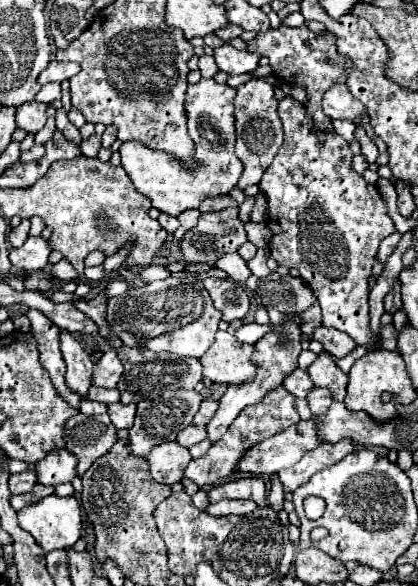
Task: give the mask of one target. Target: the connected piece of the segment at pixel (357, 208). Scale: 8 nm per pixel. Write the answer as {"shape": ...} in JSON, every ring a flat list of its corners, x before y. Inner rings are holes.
{"shape":[[285,96,279,102,279,116,283,122,285,142,259,182,259,190,269,200,267,226,273,234,269,240,271,258,281,266,299,270,301,278,309,284,321,304,323,326,349,334,357,346,373,352,381,348,381,340,369,326,369,276,379,242,395,232,393,220,387,216,387,204,379,190,367,184,363,176,351,168,353,152,349,150,347,140,333,130,317,130,301,102]]}

